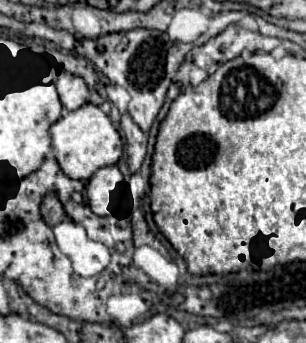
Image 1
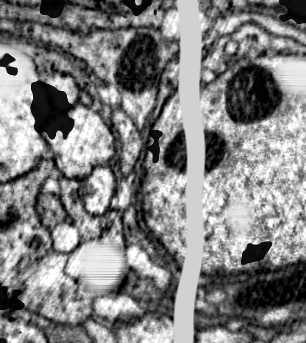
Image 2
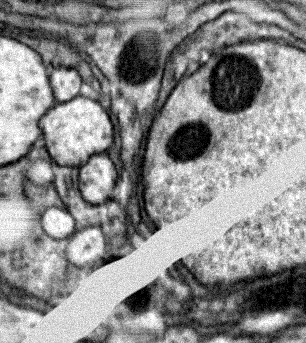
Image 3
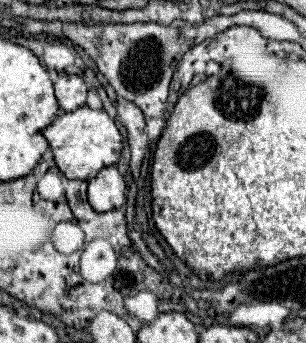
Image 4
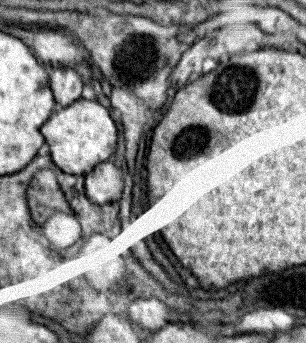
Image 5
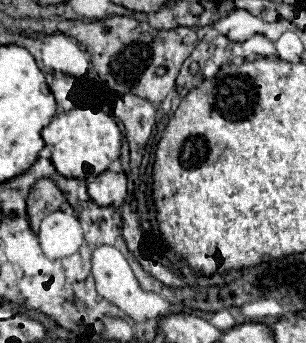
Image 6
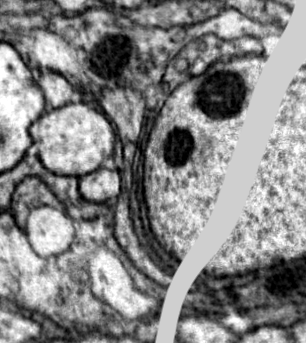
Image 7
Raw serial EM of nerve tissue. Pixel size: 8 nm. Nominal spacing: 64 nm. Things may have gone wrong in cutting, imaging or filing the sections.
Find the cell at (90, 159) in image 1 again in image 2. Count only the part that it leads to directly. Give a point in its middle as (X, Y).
(79, 141)

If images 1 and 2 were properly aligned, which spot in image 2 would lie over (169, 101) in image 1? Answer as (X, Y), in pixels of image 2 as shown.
(160, 101)

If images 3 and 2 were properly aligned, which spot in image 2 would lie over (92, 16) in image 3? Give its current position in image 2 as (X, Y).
(84, 19)

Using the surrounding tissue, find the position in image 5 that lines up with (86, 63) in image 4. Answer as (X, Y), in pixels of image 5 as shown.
(81, 55)

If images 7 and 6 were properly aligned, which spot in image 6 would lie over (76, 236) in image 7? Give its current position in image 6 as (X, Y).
(84, 238)

